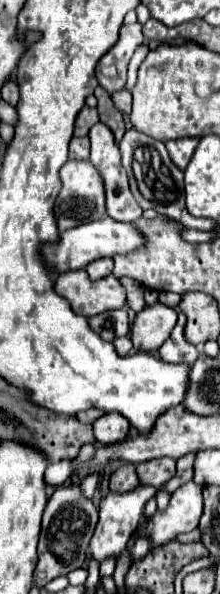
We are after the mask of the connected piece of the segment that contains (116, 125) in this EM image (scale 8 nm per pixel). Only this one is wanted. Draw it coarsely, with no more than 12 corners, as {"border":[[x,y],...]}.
{"border":[[102,87],[94,91],[100,121],[112,129],[120,141],[126,127],[116,111],[110,93]]}

